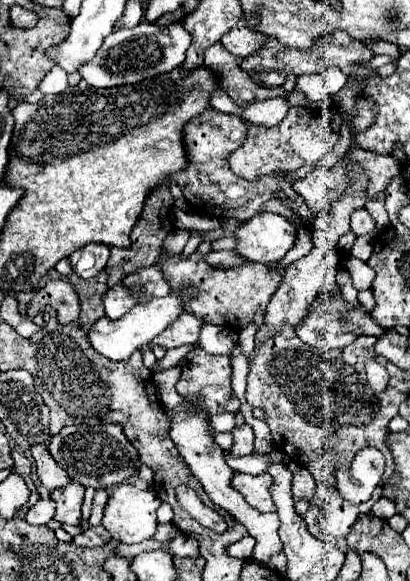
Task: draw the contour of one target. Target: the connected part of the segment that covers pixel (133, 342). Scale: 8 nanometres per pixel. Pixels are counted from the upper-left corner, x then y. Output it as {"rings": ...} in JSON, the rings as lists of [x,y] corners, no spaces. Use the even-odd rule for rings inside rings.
{"rings":[[[179,288],[171,290],[163,298],[151,298],[147,304],[133,306],[125,316],[121,316],[115,322],[111,322],[109,318],[101,318],[89,330],[89,342],[99,354],[103,354],[109,360],[127,360],[135,350],[145,348],[157,334],[161,334],[171,322],[175,322],[177,316],[183,312],[185,304],[189,304],[193,298],[197,298],[197,288]]]}

